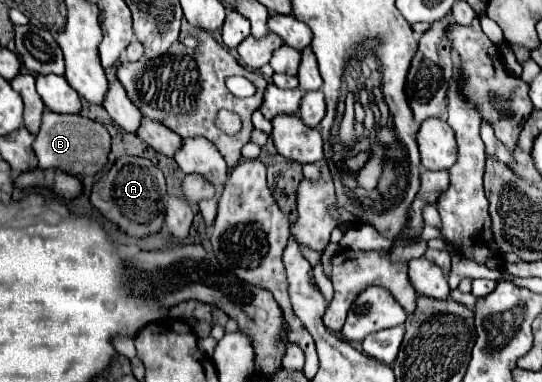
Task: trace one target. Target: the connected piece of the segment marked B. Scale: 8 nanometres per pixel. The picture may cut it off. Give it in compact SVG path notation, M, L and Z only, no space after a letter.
M43 113L41 131L33 143L33 151L39 159L39 169L59 169L79 175L97 175L105 165L111 151L111 135L105 125L99 125L81 115L61 115L61 113Z

